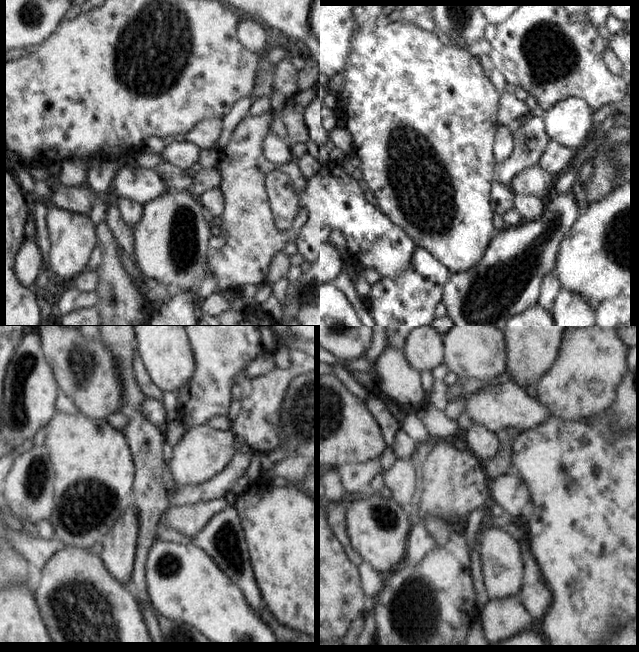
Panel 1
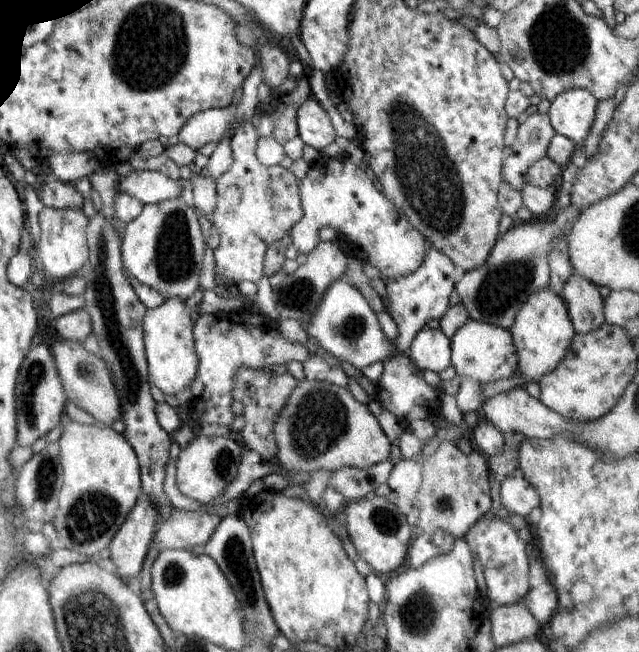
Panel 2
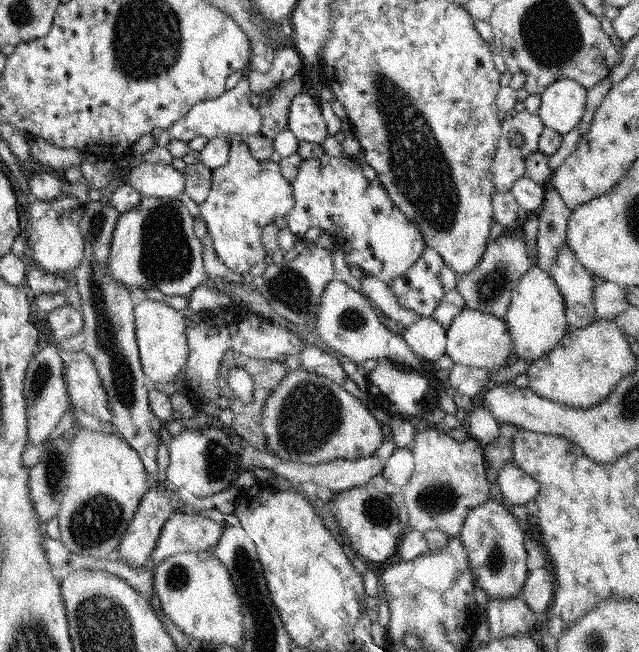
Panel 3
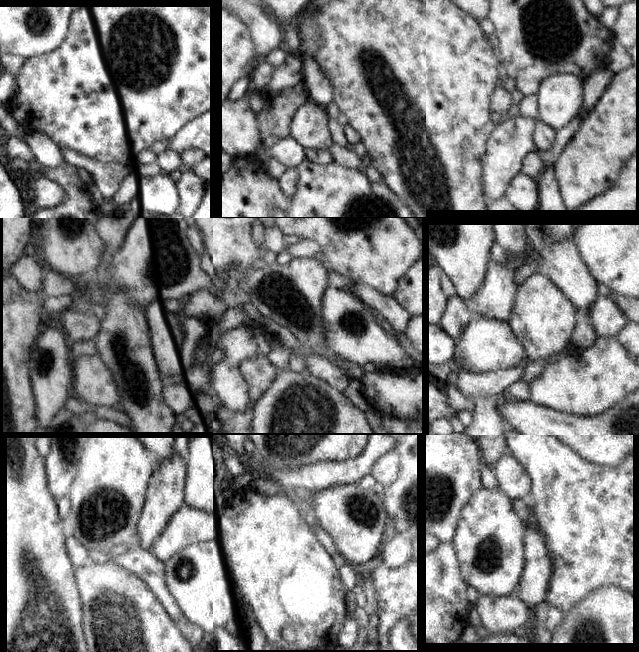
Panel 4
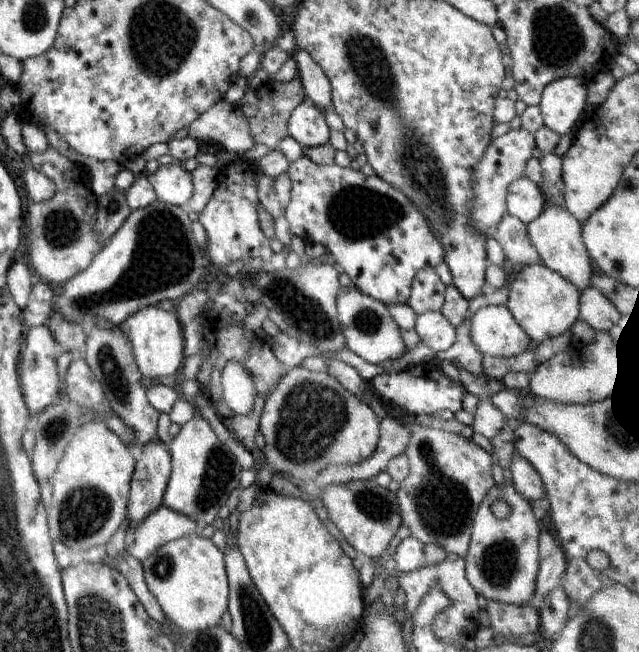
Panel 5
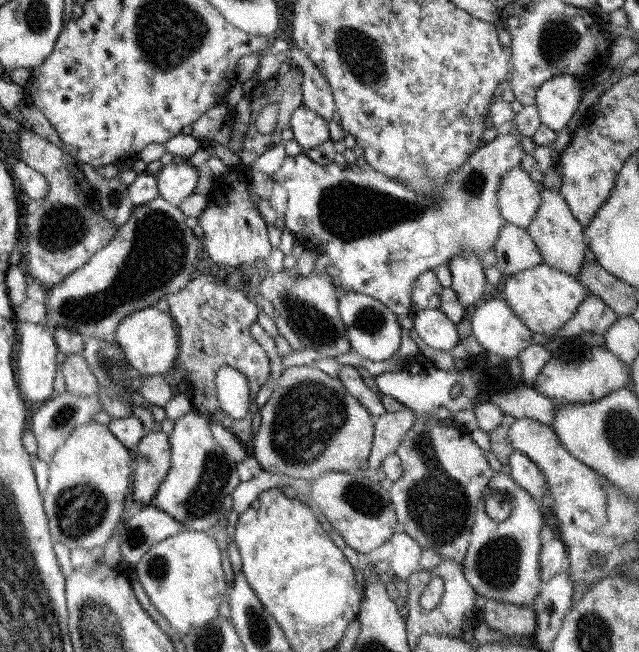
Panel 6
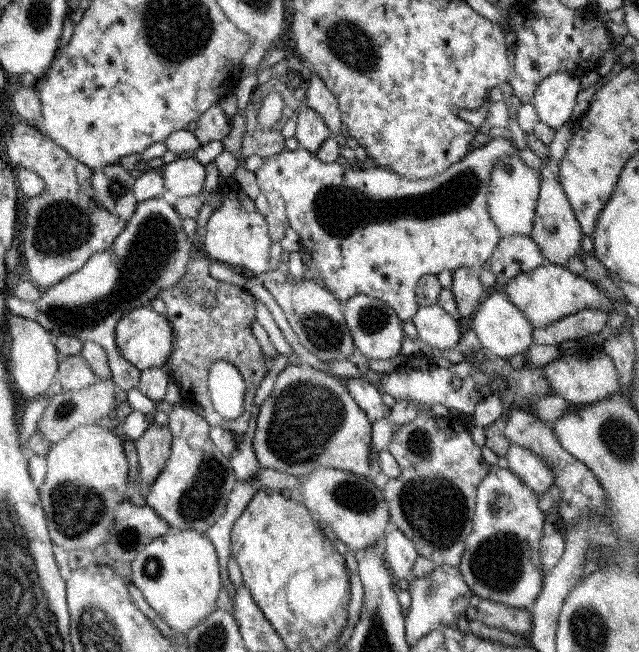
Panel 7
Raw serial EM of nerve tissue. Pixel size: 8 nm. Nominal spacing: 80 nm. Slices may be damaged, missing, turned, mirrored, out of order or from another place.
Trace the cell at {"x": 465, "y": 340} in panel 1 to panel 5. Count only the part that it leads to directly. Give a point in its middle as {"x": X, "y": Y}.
{"x": 496, "y": 333}

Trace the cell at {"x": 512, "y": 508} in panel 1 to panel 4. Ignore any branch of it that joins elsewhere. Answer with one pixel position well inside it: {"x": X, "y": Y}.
{"x": 512, "y": 480}

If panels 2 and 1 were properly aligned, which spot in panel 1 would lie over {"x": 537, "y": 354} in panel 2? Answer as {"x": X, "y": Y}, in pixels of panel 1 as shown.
{"x": 533, "y": 347}

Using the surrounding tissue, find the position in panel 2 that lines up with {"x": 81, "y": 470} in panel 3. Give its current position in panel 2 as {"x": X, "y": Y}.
{"x": 75, "y": 464}

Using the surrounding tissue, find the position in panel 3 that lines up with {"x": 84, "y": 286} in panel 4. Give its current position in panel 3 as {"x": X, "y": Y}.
{"x": 68, "y": 285}

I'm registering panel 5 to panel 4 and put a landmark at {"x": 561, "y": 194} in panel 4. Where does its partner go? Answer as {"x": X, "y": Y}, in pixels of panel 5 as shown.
{"x": 567, "y": 201}

